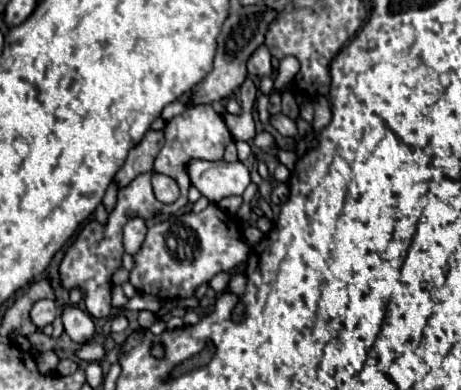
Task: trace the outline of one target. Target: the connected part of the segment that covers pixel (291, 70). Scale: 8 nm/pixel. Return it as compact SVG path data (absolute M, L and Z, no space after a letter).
M293 55L283 57L281 63L279 63L279 77L275 81L275 89L277 91L283 91L285 85L293 81L293 77L297 75L297 71L299 71L299 61Z

